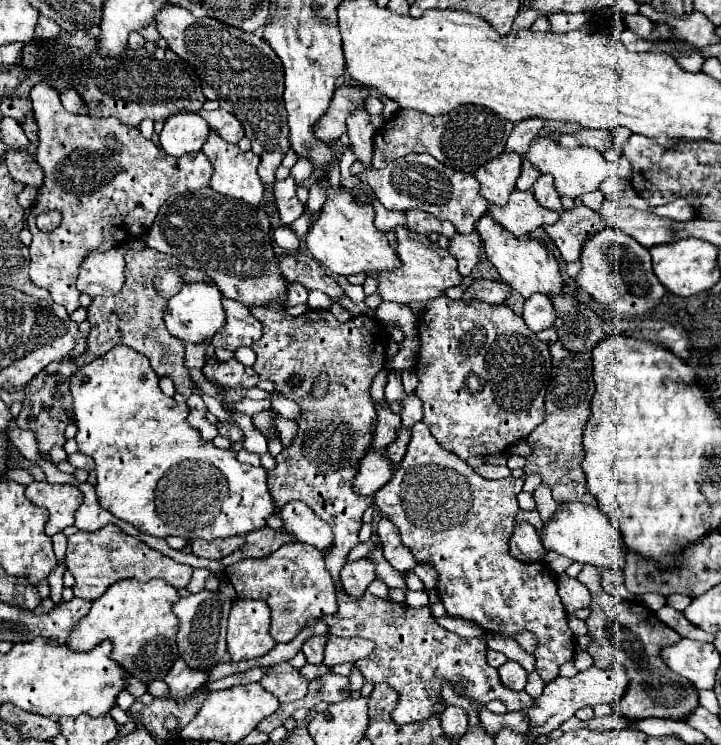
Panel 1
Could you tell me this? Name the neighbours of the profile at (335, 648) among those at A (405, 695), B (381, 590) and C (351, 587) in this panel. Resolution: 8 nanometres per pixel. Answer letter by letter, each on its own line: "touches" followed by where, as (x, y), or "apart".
A: touches (358, 637)
B: apart
C: apart

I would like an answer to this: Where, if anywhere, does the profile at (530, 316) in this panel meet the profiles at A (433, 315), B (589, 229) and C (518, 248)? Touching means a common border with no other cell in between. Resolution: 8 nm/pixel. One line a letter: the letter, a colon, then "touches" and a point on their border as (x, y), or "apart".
A: touches (527, 325)
B: apart
C: touches (538, 293)

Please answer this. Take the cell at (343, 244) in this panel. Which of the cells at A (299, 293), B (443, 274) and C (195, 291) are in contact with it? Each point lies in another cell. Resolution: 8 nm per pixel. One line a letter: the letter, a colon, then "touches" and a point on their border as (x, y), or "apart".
A: apart
B: touches (392, 269)
C: apart

